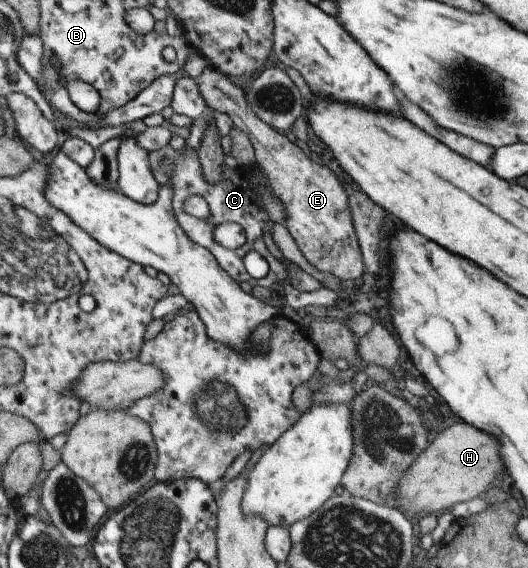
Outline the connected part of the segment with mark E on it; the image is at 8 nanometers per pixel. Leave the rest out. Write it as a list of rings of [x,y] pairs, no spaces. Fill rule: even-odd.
[[[205,67],[194,80],[206,107],[217,114],[230,114],[234,127],[250,138],[256,164],[266,174],[272,196],[284,204],[284,224],[304,258],[319,271],[330,272],[341,281],[361,278],[366,272],[364,262],[348,208],[348,196],[338,176],[328,166],[316,164],[289,134],[277,132],[262,122],[248,106],[244,90],[232,84],[217,68]]]

